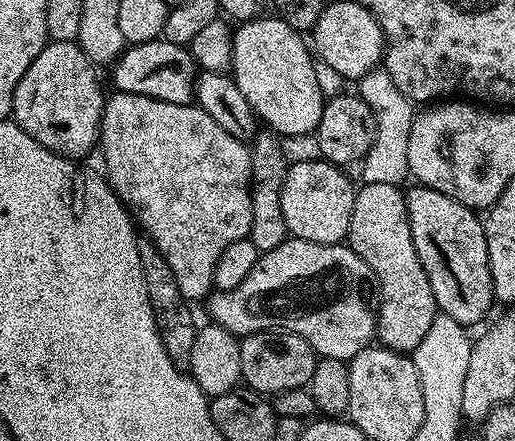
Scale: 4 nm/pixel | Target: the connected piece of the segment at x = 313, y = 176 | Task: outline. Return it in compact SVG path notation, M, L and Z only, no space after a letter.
M296 162L289 168L285 186L281 189L281 203L290 235L315 244L335 246L349 238L351 212L357 199L355 186L349 183L346 171L340 165L318 162Z

